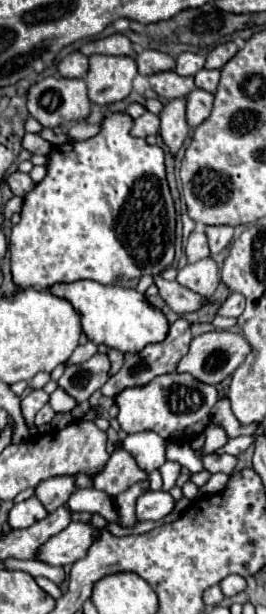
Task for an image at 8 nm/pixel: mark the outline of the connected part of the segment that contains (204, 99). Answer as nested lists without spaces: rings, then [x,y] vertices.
[[[193,89],[187,95],[187,123],[191,129],[195,129],[197,125],[201,125],[213,107],[213,95],[209,91],[203,89]]]

